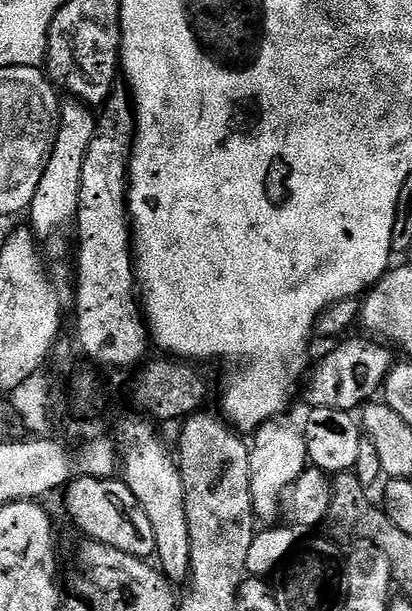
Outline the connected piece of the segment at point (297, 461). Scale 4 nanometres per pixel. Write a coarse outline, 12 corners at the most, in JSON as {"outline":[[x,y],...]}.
{"outline":[[265,422],[250,438],[252,513],[264,524],[310,466],[303,429]]}

